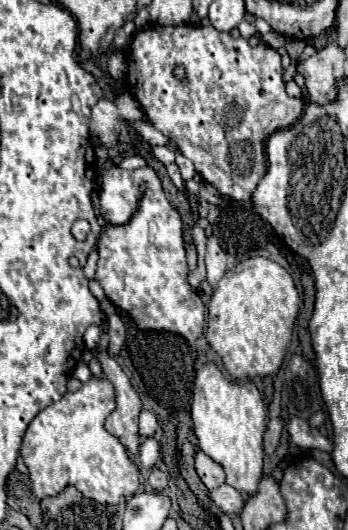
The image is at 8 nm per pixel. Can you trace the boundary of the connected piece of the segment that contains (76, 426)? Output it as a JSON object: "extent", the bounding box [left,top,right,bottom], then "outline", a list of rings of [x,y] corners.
{"extent":[21,377,139,505],"outline":[[[95,377],[81,385],[75,393],[65,393],[61,401],[39,411],[29,423],[21,451],[31,479],[33,493],[43,497],[55,497],[65,487],[73,485],[87,499],[105,505],[117,505],[123,497],[133,495],[139,487],[139,469],[125,453],[125,447],[111,437],[103,423],[115,409],[115,389],[109,379]]]}

